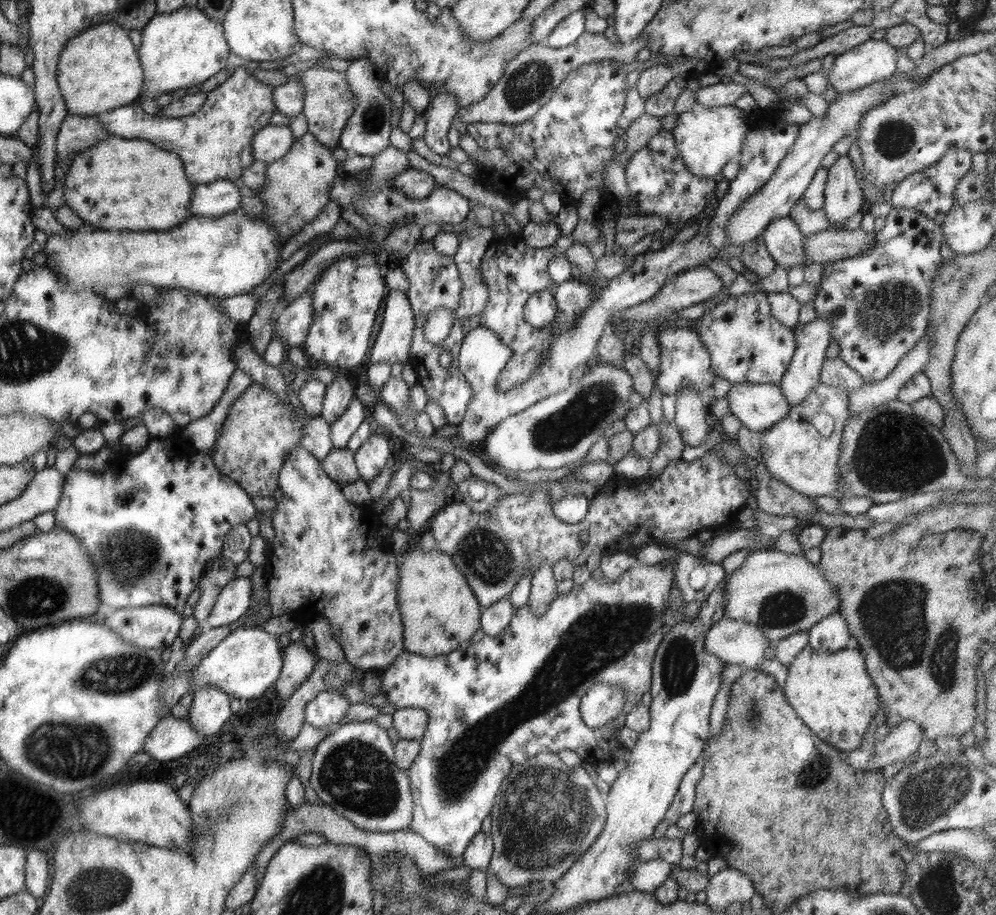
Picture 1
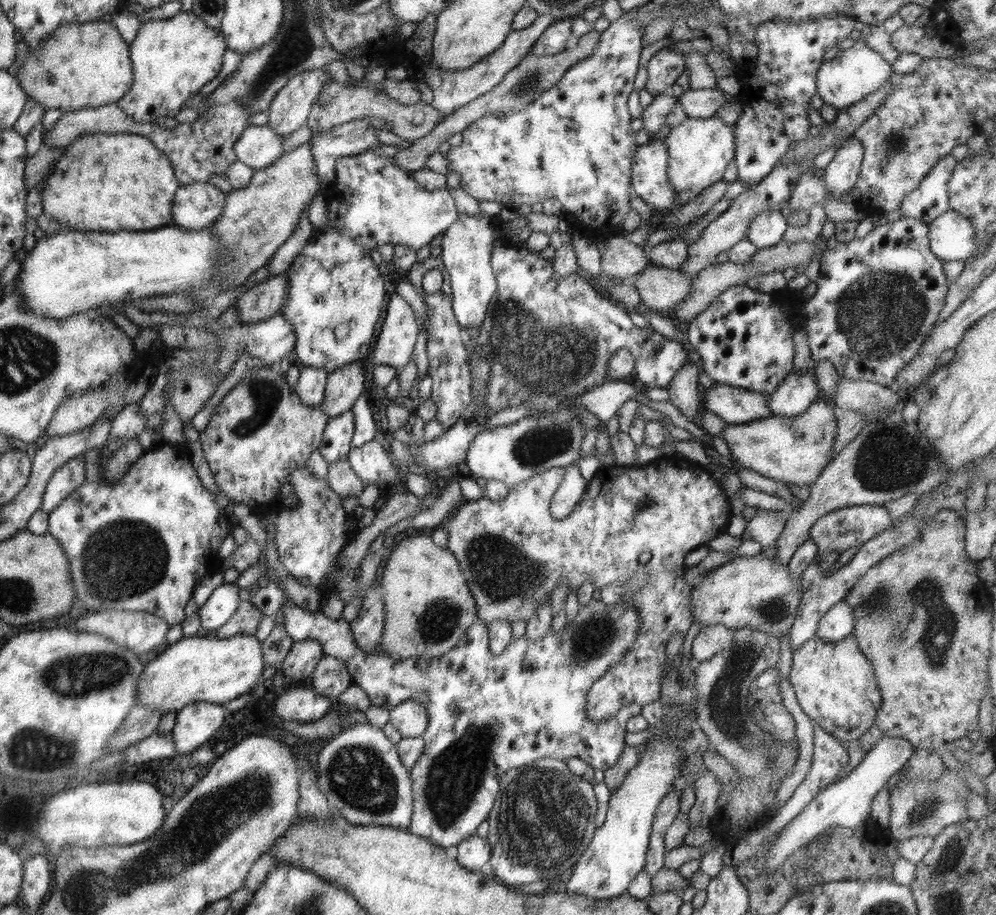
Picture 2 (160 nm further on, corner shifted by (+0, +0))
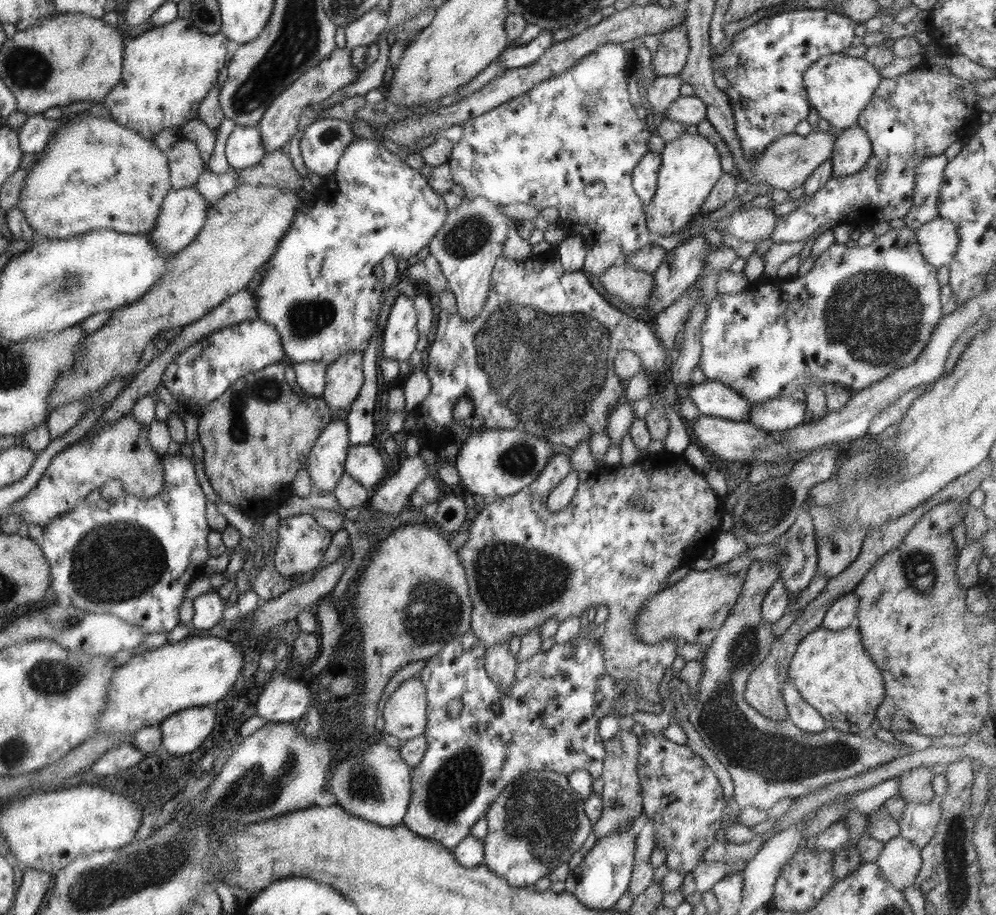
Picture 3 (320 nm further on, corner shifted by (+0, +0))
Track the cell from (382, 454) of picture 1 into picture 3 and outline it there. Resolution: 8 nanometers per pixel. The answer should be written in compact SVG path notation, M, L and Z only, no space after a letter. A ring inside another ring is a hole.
M376 443L351 445L345 460L345 472L367 489L374 489L384 478L384 459Z

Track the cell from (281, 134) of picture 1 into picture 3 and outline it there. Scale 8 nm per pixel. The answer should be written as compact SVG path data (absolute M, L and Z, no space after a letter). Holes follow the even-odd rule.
M236 125L226 140L225 152L234 170L256 166L266 154L258 127Z

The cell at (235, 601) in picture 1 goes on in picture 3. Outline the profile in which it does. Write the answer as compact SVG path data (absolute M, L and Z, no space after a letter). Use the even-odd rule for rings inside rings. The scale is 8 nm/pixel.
M217 590L208 591L196 597L192 604L194 615L191 624L200 631L201 629L210 630L222 619L222 613L226 608L227 600L218 595Z

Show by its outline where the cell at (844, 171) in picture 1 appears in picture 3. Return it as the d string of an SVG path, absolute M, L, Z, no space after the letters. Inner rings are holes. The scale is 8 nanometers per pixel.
M860 126L843 129L834 141L831 152L834 176L852 176L866 167L871 157L871 140Z

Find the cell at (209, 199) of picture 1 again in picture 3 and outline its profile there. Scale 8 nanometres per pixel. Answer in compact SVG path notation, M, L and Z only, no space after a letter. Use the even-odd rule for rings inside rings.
M195 186L170 191L165 196L156 227L146 235L152 237L153 245L161 252L162 256L180 252L183 248L188 247L202 232L208 220L210 209L209 201L205 200L205 197L201 195L200 189Z

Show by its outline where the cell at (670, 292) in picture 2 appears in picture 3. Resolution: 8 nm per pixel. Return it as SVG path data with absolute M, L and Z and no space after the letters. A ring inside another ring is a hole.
M622 261L612 264L593 279L602 292L610 292L635 311L648 304L655 285L653 273L638 270Z

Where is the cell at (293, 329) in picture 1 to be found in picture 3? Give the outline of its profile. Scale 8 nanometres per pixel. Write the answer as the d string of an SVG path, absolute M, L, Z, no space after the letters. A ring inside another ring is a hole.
M265 320L241 322L202 337L177 354L166 367L161 384L172 392L174 401L207 404L224 395L243 376L280 362L284 354L278 331Z

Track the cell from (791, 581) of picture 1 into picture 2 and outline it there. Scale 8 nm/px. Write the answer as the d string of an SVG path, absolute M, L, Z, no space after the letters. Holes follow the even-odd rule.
M758 554L736 557L712 570L690 595L691 615L701 627L721 624L728 628L752 627L782 636L788 634L802 598L802 575L794 579L788 564Z

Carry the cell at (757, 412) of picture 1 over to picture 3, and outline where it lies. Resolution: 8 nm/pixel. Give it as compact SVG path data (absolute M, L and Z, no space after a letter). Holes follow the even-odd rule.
M708 379L697 385L691 384L685 395L694 401L702 415L736 422L746 421L752 406L739 392Z

